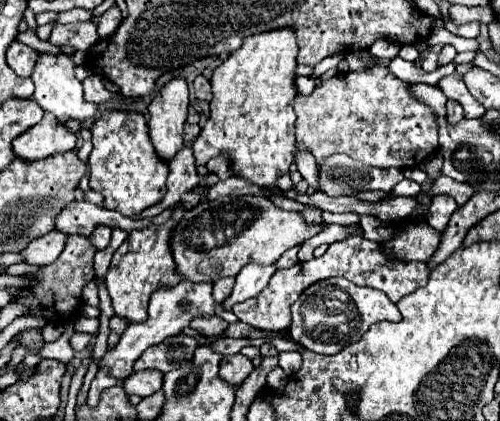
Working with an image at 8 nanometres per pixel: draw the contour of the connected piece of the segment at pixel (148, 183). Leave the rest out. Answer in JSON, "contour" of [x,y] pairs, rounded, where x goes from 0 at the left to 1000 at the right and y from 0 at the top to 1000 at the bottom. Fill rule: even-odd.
{"contour":[[[212,261],[184,295],[184,342],[188,356],[176,375],[180,447],[208,466],[208,494],[268,513],[328,470],[336,385],[312,366],[288,271]]]}

